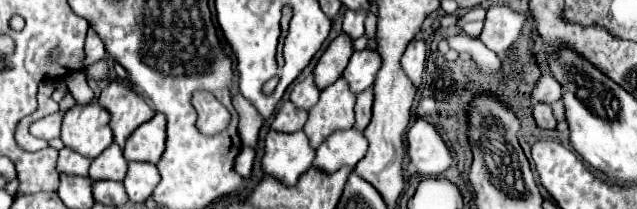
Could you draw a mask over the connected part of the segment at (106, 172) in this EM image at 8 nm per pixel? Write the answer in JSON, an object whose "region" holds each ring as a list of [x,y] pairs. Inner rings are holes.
{"region":[[[112,143],[100,157],[96,157],[90,165],[90,179],[112,179],[122,181],[128,169],[128,161],[122,155],[120,145]]]}

